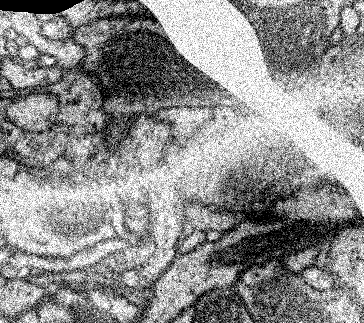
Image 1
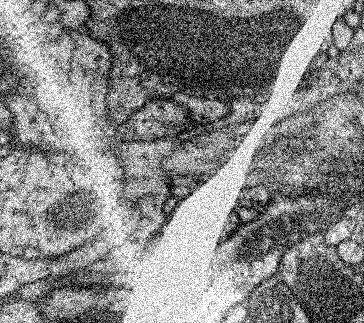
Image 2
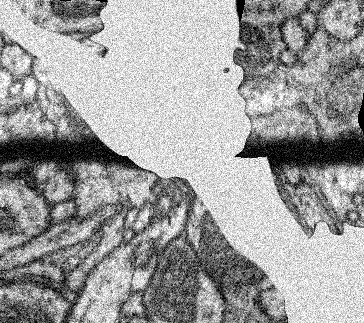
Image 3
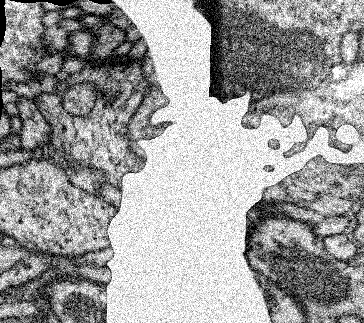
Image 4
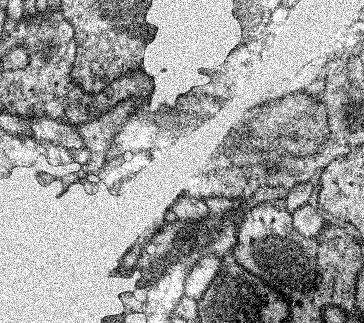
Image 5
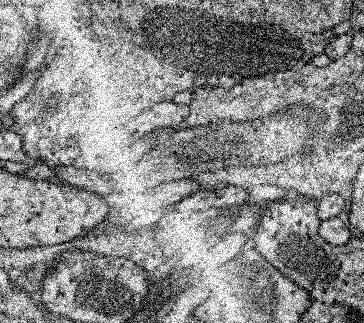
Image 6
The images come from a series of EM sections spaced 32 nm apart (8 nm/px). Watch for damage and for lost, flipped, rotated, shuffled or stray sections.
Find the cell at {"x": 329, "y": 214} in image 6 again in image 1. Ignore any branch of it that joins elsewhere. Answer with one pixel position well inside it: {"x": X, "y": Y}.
{"x": 303, "y": 259}

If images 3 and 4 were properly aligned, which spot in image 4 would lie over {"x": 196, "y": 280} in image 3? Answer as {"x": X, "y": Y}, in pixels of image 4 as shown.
{"x": 271, "y": 299}

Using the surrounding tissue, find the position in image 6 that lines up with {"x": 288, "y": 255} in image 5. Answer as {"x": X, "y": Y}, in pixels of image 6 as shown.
{"x": 311, "y": 256}

